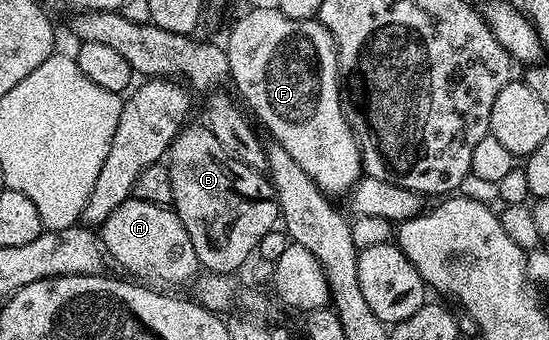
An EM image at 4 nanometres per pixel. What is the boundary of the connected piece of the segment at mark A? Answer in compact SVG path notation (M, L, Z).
M135 199L124 201L99 226L98 236L103 252L121 269L119 272L149 287L184 285L201 268L182 219L178 219L175 209L166 205Z

